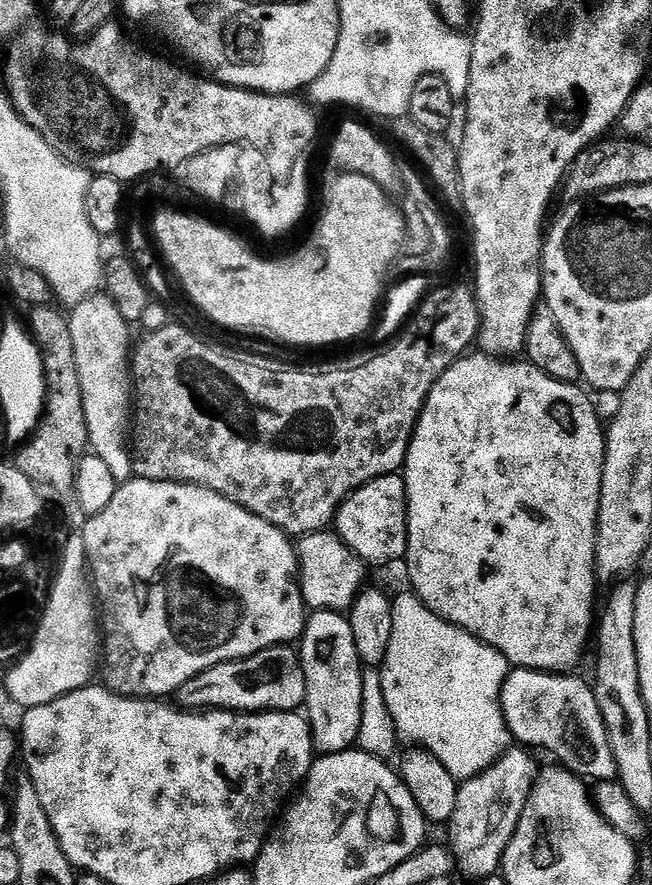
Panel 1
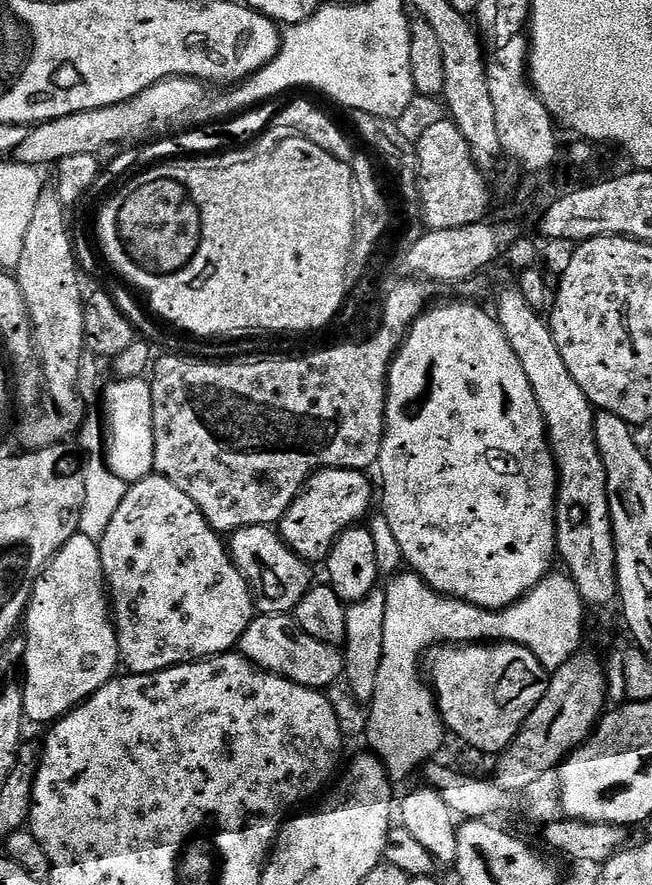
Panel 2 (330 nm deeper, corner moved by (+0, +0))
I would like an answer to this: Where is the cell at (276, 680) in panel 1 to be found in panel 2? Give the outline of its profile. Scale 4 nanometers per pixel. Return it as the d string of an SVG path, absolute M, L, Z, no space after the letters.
M270 612L253 616L250 626L242 634L238 645L239 655L248 659L264 672L286 678L307 688L328 690L344 674L344 653L337 645L314 638L297 622L295 615Z

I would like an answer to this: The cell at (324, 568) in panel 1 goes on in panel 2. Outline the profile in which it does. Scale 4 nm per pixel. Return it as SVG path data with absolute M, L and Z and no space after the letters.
M263 524L235 529L230 536L230 551L232 561L252 585L253 593L258 597L258 608L261 613L291 613L314 586L313 565L304 560L280 537L275 527Z

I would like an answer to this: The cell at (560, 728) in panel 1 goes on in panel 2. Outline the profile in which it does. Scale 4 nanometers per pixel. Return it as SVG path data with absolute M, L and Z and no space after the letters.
M507 642L437 646L431 649L426 672L430 677L430 687L436 697L436 706L440 710L440 718L444 722L445 729L451 735L453 732L458 739L465 740L470 747L493 754L499 754L512 745L512 739L516 737L528 715L536 709L538 702L542 702L550 679L549 669L544 668L542 662L538 662L538 658L530 649L523 648L521 644Z

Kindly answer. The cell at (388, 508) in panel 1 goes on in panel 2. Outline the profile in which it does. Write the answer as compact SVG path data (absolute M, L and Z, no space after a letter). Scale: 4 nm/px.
M321 468L313 472L280 519L280 537L304 560L327 561L338 537L348 528L359 525L373 511L372 484L364 476L367 475L355 468Z

